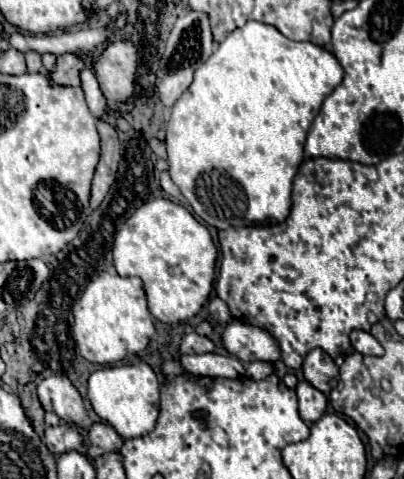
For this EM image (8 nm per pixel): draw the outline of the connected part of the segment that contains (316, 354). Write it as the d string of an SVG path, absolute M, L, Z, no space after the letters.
M320 348L312 350L304 360L304 378L318 388L322 394L330 394L338 382L338 366L334 360Z

